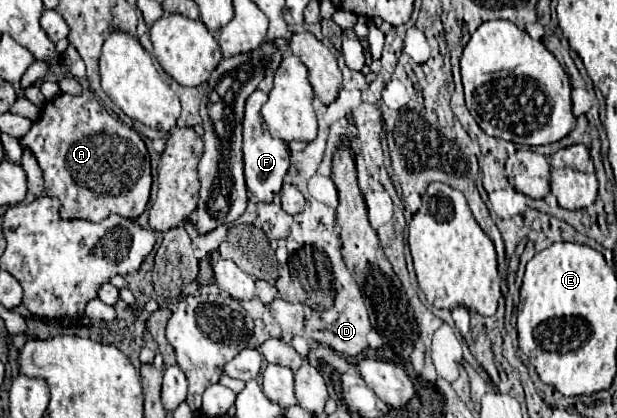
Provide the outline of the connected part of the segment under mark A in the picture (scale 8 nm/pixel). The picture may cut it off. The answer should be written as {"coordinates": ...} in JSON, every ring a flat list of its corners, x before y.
{"coordinates":[[83,90,79,96,59,94,47,100,39,118,19,142,23,150,31,150,37,158,45,178,45,194,61,202,59,216,63,220,101,222,111,214,137,220,145,212,151,192,145,142,133,128,109,116,91,90]]}

